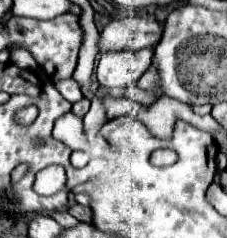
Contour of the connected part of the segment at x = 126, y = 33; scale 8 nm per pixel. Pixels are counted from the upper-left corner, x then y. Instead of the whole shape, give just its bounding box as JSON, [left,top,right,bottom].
[98,17,162,51]

